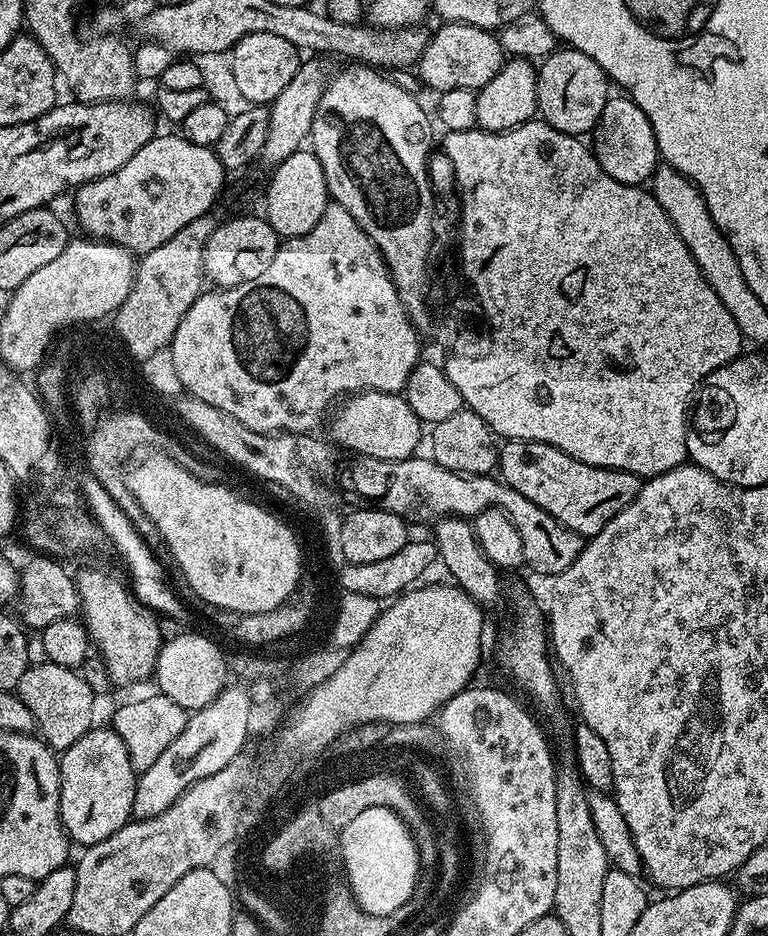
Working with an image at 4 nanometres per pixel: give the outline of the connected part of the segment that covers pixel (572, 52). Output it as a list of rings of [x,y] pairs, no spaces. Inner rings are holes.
[[[561,47],[545,56],[536,74],[536,110],[539,119],[562,130],[562,134],[583,137],[596,127],[610,95],[610,81],[604,71],[577,48]]]

